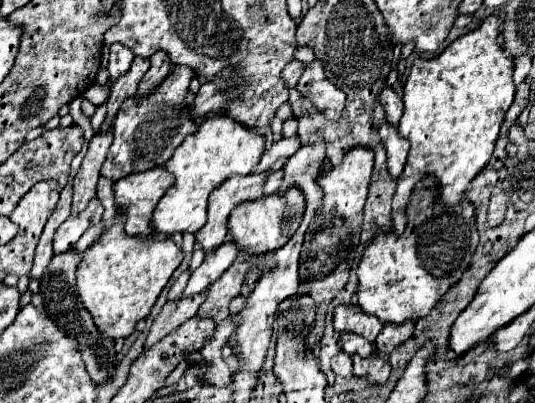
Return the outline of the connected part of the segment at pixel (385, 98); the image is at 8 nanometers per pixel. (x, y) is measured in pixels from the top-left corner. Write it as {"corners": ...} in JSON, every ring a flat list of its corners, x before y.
{"corners":[[386,87,380,93,380,101,382,101,382,107,386,111,386,121,390,125,398,125,398,121,402,117,402,99,400,99,400,95,392,87]]}

